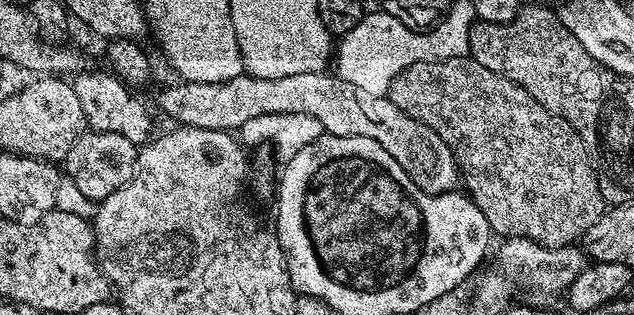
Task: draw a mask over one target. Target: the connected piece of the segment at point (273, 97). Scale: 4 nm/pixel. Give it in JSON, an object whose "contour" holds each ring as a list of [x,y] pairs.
{"contour":[[[294,72],[291,76],[243,74],[228,78],[228,82],[177,82],[159,94],[158,108],[164,115],[171,116],[175,125],[221,132],[241,130],[244,122],[268,114],[308,114],[320,122],[323,133],[363,136],[380,142],[380,146],[404,166],[408,178],[428,194],[453,192],[459,187],[460,169],[454,152],[436,130],[404,114],[404,110],[390,101],[389,95],[368,94],[368,90],[360,90],[360,86],[352,86],[352,82],[327,72]]]}

